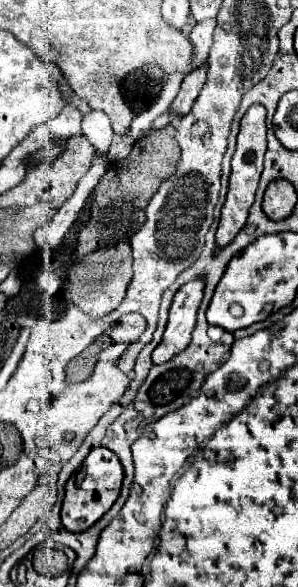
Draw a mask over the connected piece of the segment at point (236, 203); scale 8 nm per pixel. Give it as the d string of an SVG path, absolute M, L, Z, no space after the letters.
M253 104L243 120L241 120L241 130L237 136L237 150L233 154L231 160L231 176L229 176L229 192L227 192L227 200L223 204L221 210L221 220L219 220L219 228L215 234L215 242L217 242L217 250L225 248L231 244L231 240L237 236L237 232L245 226L245 220L249 216L249 208L255 200L255 190L259 184L259 176L263 172L263 156L267 150L267 138L265 138L265 108L259 104Z

